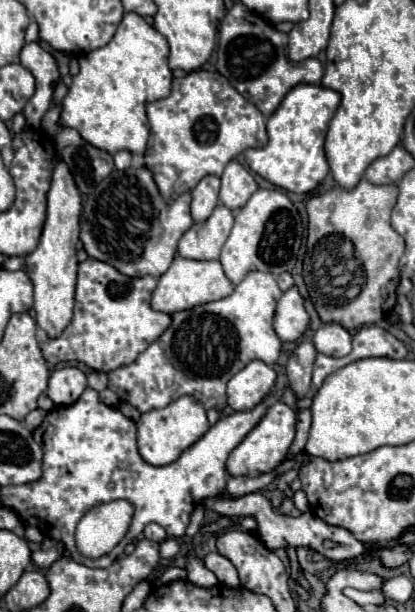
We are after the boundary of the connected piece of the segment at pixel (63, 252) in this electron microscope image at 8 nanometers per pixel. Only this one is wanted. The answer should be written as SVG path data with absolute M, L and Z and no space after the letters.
M56 163L52 187L48 191L48 215L38 247L26 255L26 271L34 283L34 311L36 325L50 337L62 335L62 331L72 321L74 309L74 289L76 289L76 243L80 235L80 211L82 197L74 187L74 179L64 163Z

